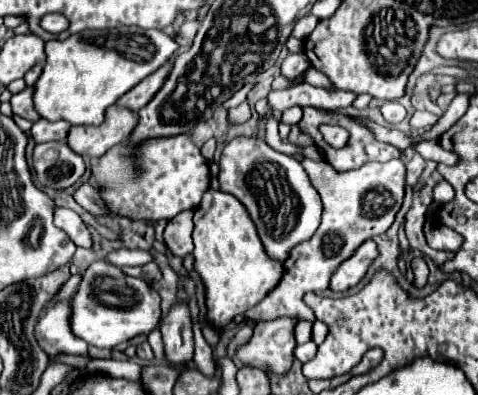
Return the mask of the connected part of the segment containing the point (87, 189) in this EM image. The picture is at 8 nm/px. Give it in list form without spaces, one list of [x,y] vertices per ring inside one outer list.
[[[82,183],[76,193],[74,193],[74,201],[84,207],[86,211],[90,211],[92,215],[104,215],[110,213],[106,209],[106,205],[100,201],[100,193],[96,191],[96,187],[92,187],[92,183]]]

